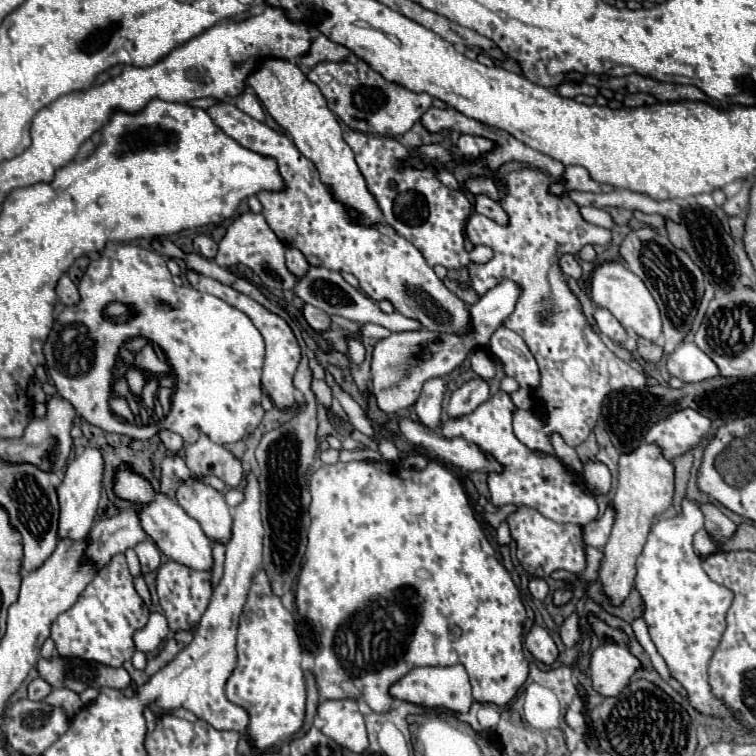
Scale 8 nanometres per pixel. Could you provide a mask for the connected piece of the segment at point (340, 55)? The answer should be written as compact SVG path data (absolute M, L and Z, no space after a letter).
M315 31L313 45L311 45L309 53L301 59L301 63L305 67L313 67L319 61L357 61L357 57L345 45L339 45L339 43L327 39L323 33Z

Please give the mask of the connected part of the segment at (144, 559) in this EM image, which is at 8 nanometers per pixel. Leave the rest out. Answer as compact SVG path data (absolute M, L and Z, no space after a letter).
M151 539L141 541L141 543L138 543L134 547L134 550L139 559L143 574L153 572L159 565L161 565L159 549L157 549L157 545L155 545Z

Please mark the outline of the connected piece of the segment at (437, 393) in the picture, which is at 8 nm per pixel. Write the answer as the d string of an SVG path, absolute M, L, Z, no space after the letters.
M429 379L423 385L421 397L415 403L415 413L419 417L419 421L431 429L439 429L441 425L441 403L443 403L443 395L445 395L447 383L445 379Z

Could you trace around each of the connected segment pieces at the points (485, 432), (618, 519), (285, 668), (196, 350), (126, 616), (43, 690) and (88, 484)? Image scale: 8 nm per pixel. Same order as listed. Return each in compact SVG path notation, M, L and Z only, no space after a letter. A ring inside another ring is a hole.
M497 391L491 399L481 403L473 413L457 419L447 419L441 431L445 437L457 435L475 443L483 453L489 453L495 461L501 463L503 467L501 473L487 475L491 503L495 507L503 507L507 503L527 505L537 509L547 519L553 519L557 523L575 523L581 527L587 525L589 521L595 521L599 505L595 495L587 491L579 473L567 469L555 455L533 451L515 437L511 425L515 409L517 407L513 405L511 397L505 391Z
M639 445L633 453L619 459L619 483L613 499L615 523L611 537L603 549L603 561L599 567L599 585L613 607L621 607L627 599L633 579L635 561L647 541L647 533L655 515L663 513L673 501L673 465L667 461L657 445Z
M265 571L253 579L237 633L237 667L225 685L227 699L249 713L245 737L257 751L269 751L275 743L293 737L305 721L305 681L301 669L301 645L291 611L273 595Z
M107 243L101 251L97 261L91 261L81 283L79 283L81 301L73 307L65 307L63 313L55 319L55 325L49 333L49 339L43 347L45 353L45 367L51 375L59 395L73 403L77 413L89 421L111 433L129 435L133 439L141 439L141 425L133 425L111 411L111 381L113 381L113 367L117 363L119 347L127 337L141 337L153 335L153 343L157 343L169 363L175 369L175 393L171 397L171 411L167 413L165 421L161 423L163 429L179 433L185 443L195 443L199 435L207 435L213 443L229 445L245 435L249 435L263 419L261 407L261 367L265 359L265 343L257 327L251 319L225 303L223 299L195 291L193 287L177 287L171 279L167 269L167 259L157 251L143 249L137 245L123 245L123 243ZM119 301L133 307L133 317L125 323L111 323L103 317L103 311L109 303Z
M117 553L105 567L97 571L77 603L53 621L51 639L55 641L61 657L81 657L101 665L121 667L123 661L133 657L133 633L145 627L149 613L149 607L133 587L133 577L129 573L125 555Z
M37 677L37 679L33 679L29 683L27 691L29 691L29 699L31 701L43 701L51 693L51 685L47 681L43 681L41 677Z
M85 447L77 457L69 463L69 469L65 471L63 483L57 487L59 495L59 505L61 505L61 517L59 517L59 537L69 537L69 539L83 539L97 515L99 509L99 499L101 499L101 479L103 479L103 455L95 447Z

